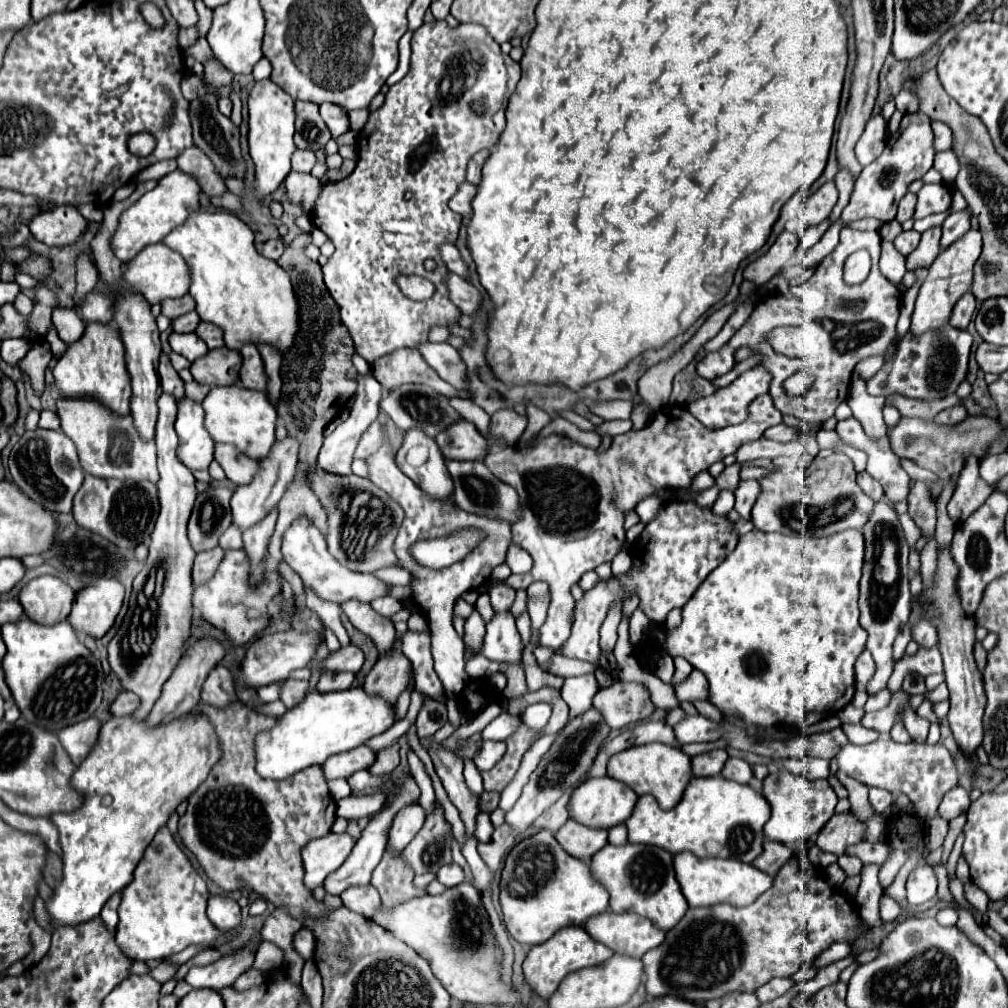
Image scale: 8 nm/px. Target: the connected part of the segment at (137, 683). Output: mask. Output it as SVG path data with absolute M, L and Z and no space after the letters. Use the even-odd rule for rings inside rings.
M159 396L159 420L155 432L157 444L157 468L161 480L159 488L159 518L155 522L155 530L151 534L149 558L143 570L133 580L133 592L129 598L129 610L125 614L123 626L113 636L109 644L109 664L121 686L129 692L135 692L141 698L141 706L151 704L161 694L163 684L169 674L177 666L181 658L181 646L191 630L191 568L195 560L195 550L187 538L187 520L193 510L193 502L197 496L195 478L187 466L183 466L177 456L177 434L175 434L175 418L177 404L173 396ZM151 582L153 588L147 588Z

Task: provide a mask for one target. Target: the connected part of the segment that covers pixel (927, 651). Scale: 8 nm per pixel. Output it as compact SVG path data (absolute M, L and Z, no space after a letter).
M937 646L933 648L919 648L919 652L915 656L905 654L897 664L895 670L889 678L889 690L897 692L901 690L901 680L907 674L921 674L921 676L929 676L929 674L943 674L943 658Z

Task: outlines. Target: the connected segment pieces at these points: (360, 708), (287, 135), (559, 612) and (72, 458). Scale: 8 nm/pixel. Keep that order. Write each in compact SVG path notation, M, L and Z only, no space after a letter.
M363 686L327 694L309 692L299 706L287 710L279 718L279 724L271 732L263 732L257 736L257 772L263 778L285 780L291 774L313 764L323 764L329 756L333 756L323 764L325 778L349 778L357 770L371 768L371 764L377 758L377 752L363 744L369 738L383 734L393 724L395 704L389 704L381 696L373 698L371 694L365 694Z
M267 78L255 82L249 94L249 154L255 162L257 176L257 198L263 198L277 190L291 170L291 154L295 152L293 144L295 132L295 100Z
M763 394L753 400L749 408L749 418L743 424L735 424L729 428L719 428L719 430L705 428L687 410L687 406L667 404L655 412L649 426L615 436L611 448L601 454L597 450L581 446L579 442L571 442L567 436L561 436L561 434L551 434L543 438L535 448L531 448L531 442L519 442L515 448L493 450L483 460L485 466L499 480L505 480L507 484L515 486L523 506L521 520L515 522L511 528L513 544L519 544L521 548L525 548L533 558L533 568L527 574L523 576L511 574L505 579L505 584L519 590L519 588L527 588L531 582L545 580L551 590L549 614L545 624L539 630L541 632L539 644L551 646L553 650L557 650L557 646L561 646L561 642L569 638L569 626L573 624L573 606L575 606L575 600L569 588L579 582L583 572L595 570L605 560L613 560L613 556L619 552L621 544L625 542L625 528L623 528L625 512L633 510L641 498L655 494L657 488L689 486L697 472L707 470L713 462L723 460L729 454L735 454L741 444L759 440L767 428L781 424L781 420L783 420L783 414L773 406L773 398L769 394Z
M43 428L25 430L19 442L11 448L9 472L11 472L13 482L29 498L33 498L37 504L57 514L71 512L71 500L83 482L83 468L79 464L73 442L63 432L43 430Z

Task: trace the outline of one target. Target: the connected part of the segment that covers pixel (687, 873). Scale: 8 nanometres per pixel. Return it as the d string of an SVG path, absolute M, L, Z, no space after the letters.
M681 852L673 858L675 876L681 886L683 896L687 898L691 908L699 906L715 906L715 904L731 904L731 906L747 906L765 890L769 890L773 878L765 872L757 870L751 864L737 862L735 858L697 858L691 852Z

